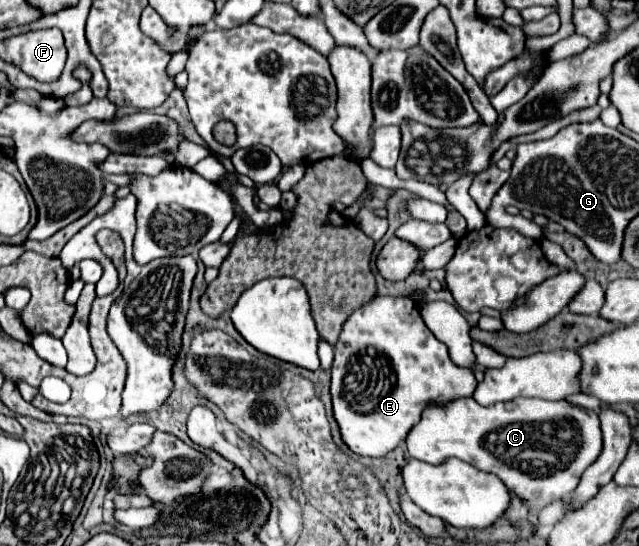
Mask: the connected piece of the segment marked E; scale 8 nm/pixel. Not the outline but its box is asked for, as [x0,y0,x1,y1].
[332,296,478,458]

